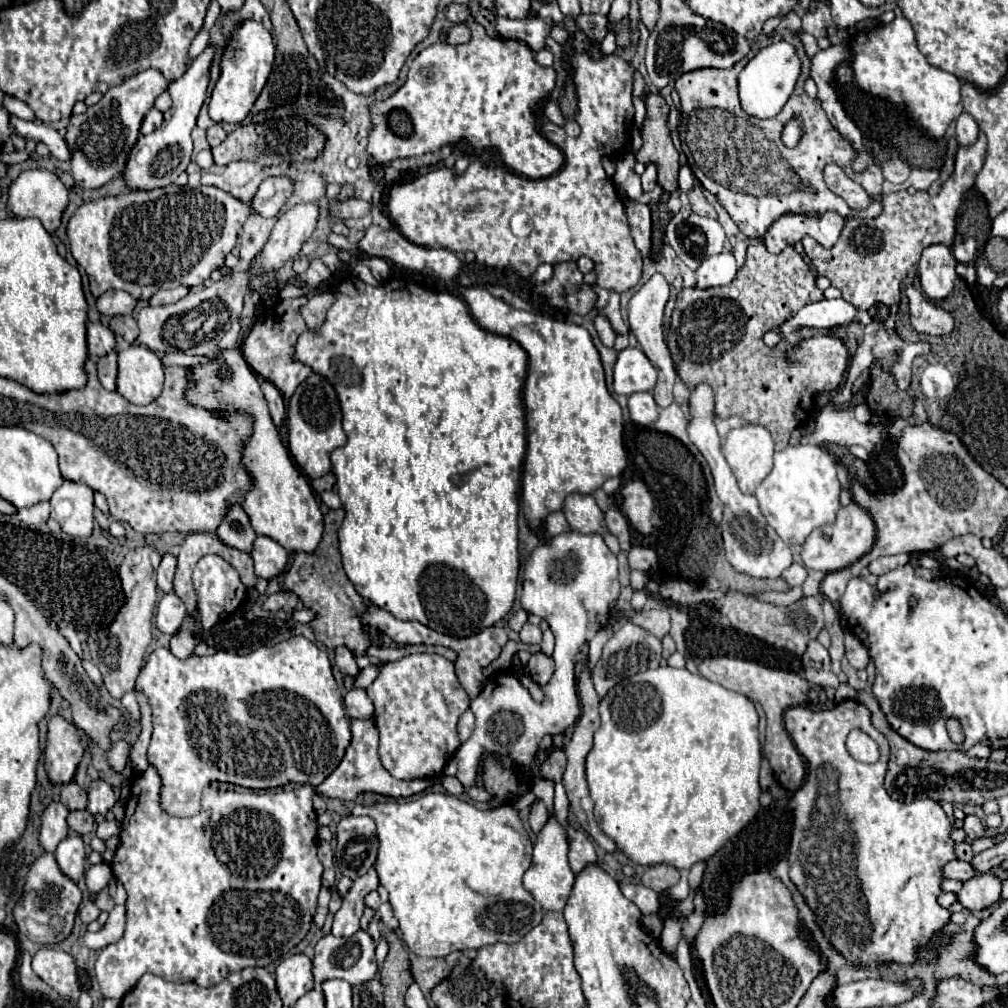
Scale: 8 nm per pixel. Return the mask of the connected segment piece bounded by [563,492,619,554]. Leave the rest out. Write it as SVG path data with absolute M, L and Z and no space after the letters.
M577 492L569 494L563 502L563 512L565 512L565 518L567 518L571 530L581 532L581 534L597 532L605 538L609 550L613 554L619 554L619 542L611 532L607 532L603 528L605 526L603 512L599 510L599 506L595 504L591 494L577 494Z

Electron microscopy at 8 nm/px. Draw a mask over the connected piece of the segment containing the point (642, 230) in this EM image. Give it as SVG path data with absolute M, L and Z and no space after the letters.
M627 200L625 212L627 212L629 226L631 226L633 242L639 248L641 256L645 258L645 256L649 256L649 250L651 250L651 212L649 212L649 206L641 204L641 202Z

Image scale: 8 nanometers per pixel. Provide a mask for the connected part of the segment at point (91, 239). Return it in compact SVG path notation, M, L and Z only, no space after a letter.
M265 178L255 194L253 204L243 204L231 194L215 186L199 186L197 190L189 186L167 186L147 192L131 190L119 196L107 196L91 202L83 202L75 214L69 218L67 236L69 248L77 264L87 272L91 294L99 298L103 292L117 288L129 292L135 300L149 300L161 288L175 286L201 286L213 270L225 264L227 254L235 248L237 232L245 224L251 210L257 210L261 216L277 216L285 200L291 196L291 180L287 178Z

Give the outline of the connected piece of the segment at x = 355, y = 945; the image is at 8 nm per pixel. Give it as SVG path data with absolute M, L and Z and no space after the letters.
M359 930L351 938L337 938L333 934L323 936L315 944L315 958L313 958L313 976L315 984L321 986L325 980L341 978L347 980L351 986L369 982L377 974L377 964L375 964L375 946L371 936L365 930Z

